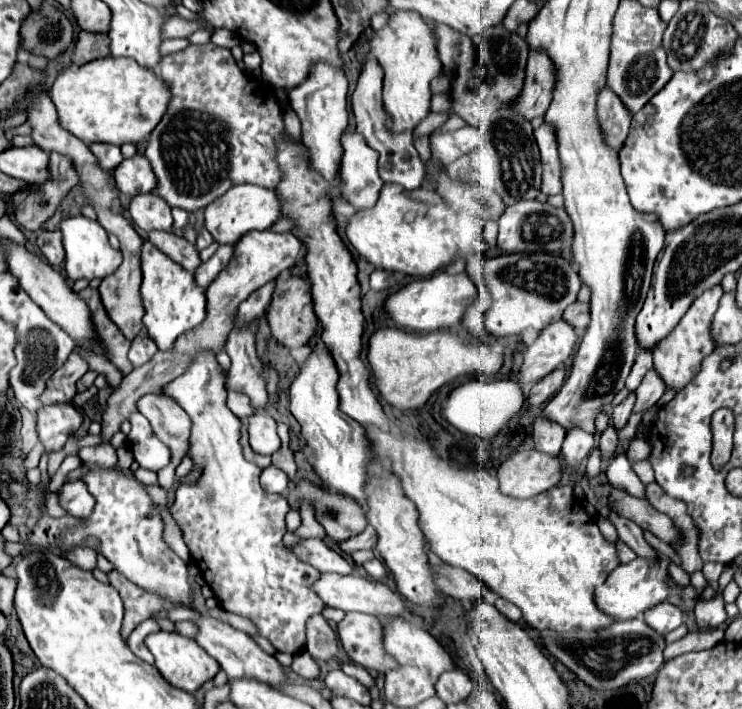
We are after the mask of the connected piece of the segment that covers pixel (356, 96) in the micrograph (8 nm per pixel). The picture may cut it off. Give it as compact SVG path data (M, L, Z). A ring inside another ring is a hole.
M370 57L364 65L358 85L352 93L352 111L356 117L356 131L366 139L366 143L378 151L378 173L384 183L398 183L406 189L418 189L424 181L424 163L418 157L418 151L412 145L412 133L390 133L386 129L386 111L382 109L382 69L380 65Z

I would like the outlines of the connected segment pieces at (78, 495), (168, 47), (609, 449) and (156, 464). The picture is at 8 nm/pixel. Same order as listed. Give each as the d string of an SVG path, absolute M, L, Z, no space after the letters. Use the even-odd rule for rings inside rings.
M82 479L68 481L62 487L60 493L60 505L72 515L72 517L88 517L94 509L94 495L86 489L86 483Z
M166 39L166 41L160 43L160 53L170 55L170 53L184 49L184 47L188 47L188 41L184 41L184 39Z
M610 423L610 425L606 427L606 431L600 435L600 441L598 441L598 447L602 449L602 459L604 459L604 461L616 451L616 445L618 445L618 433L616 433L614 425Z
M136 411L130 415L130 425L132 431L128 435L128 445L140 467L148 471L158 471L168 465L170 449L154 435L148 419Z

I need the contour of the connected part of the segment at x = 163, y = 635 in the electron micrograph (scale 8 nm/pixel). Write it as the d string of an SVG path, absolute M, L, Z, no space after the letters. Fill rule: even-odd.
M160 631L160 633L154 633L154 635L148 635L146 639L146 645L150 649L150 653L154 655L154 665L156 669L166 677L166 681L170 681L170 685L174 685L176 689L184 689L188 693L196 693L206 681L212 681L214 675L220 671L220 665L194 641L194 639L188 639L184 635L178 635L178 633L166 633L166 631Z

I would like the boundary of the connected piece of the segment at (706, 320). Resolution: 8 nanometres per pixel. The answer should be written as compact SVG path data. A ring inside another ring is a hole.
M716 285L708 291L704 291L694 303L692 307L686 311L686 315L680 319L680 323L670 331L668 337L664 337L656 347L654 347L654 369L660 375L660 379L664 381L666 389L672 389L674 393L682 391L698 373L702 359L708 357L716 345L714 339L710 337L710 319L716 313L718 301L722 297L722 287Z

